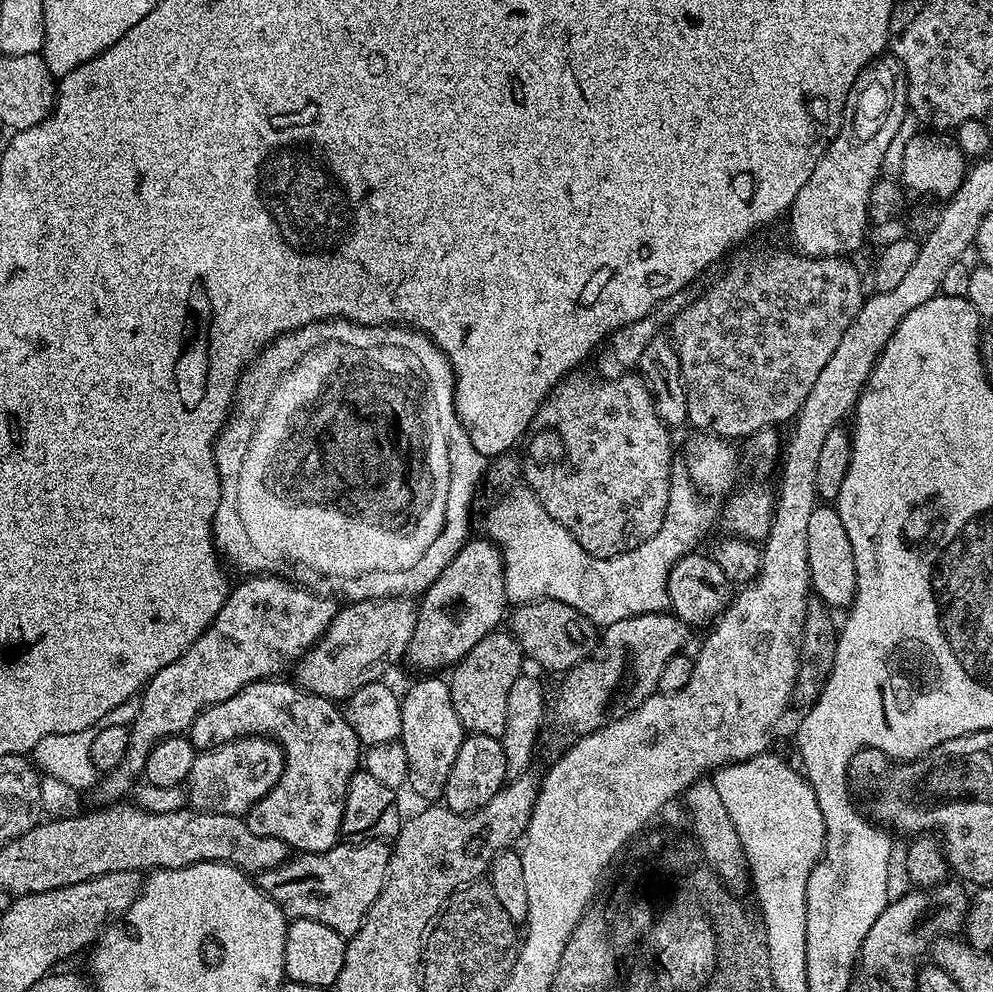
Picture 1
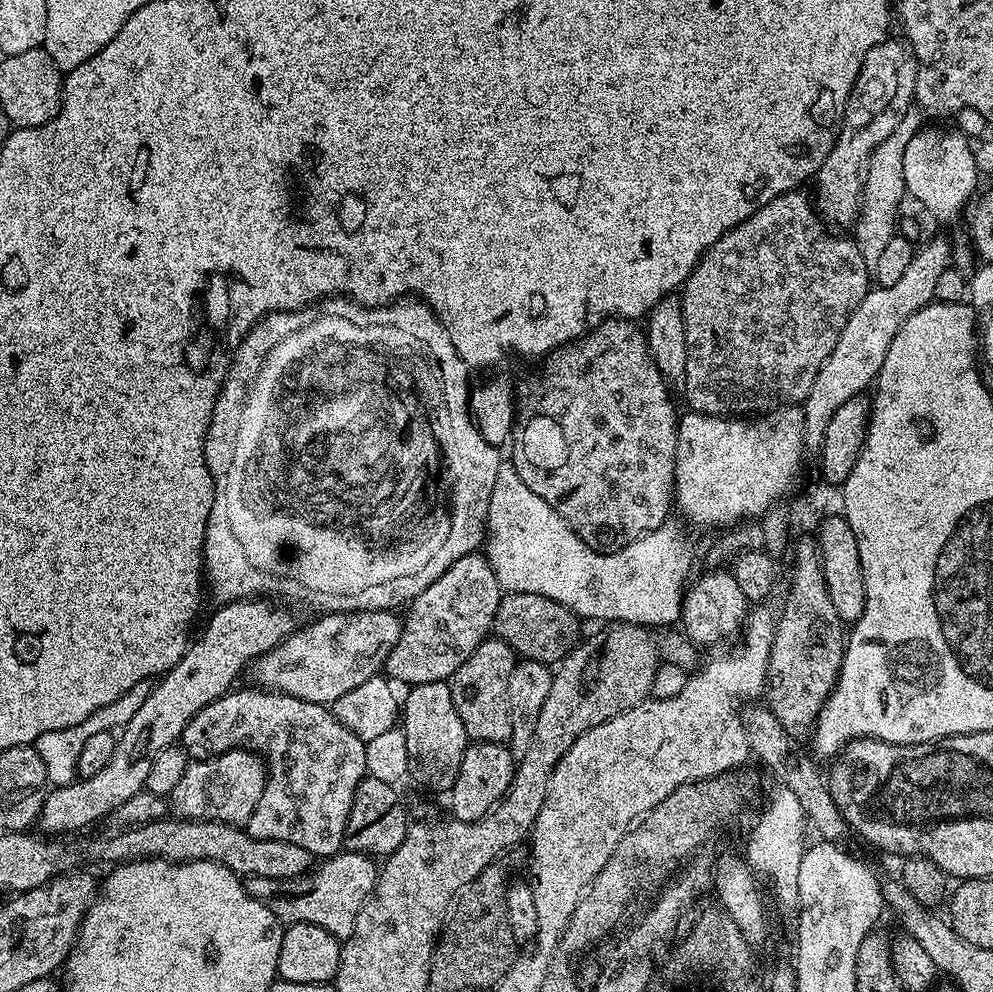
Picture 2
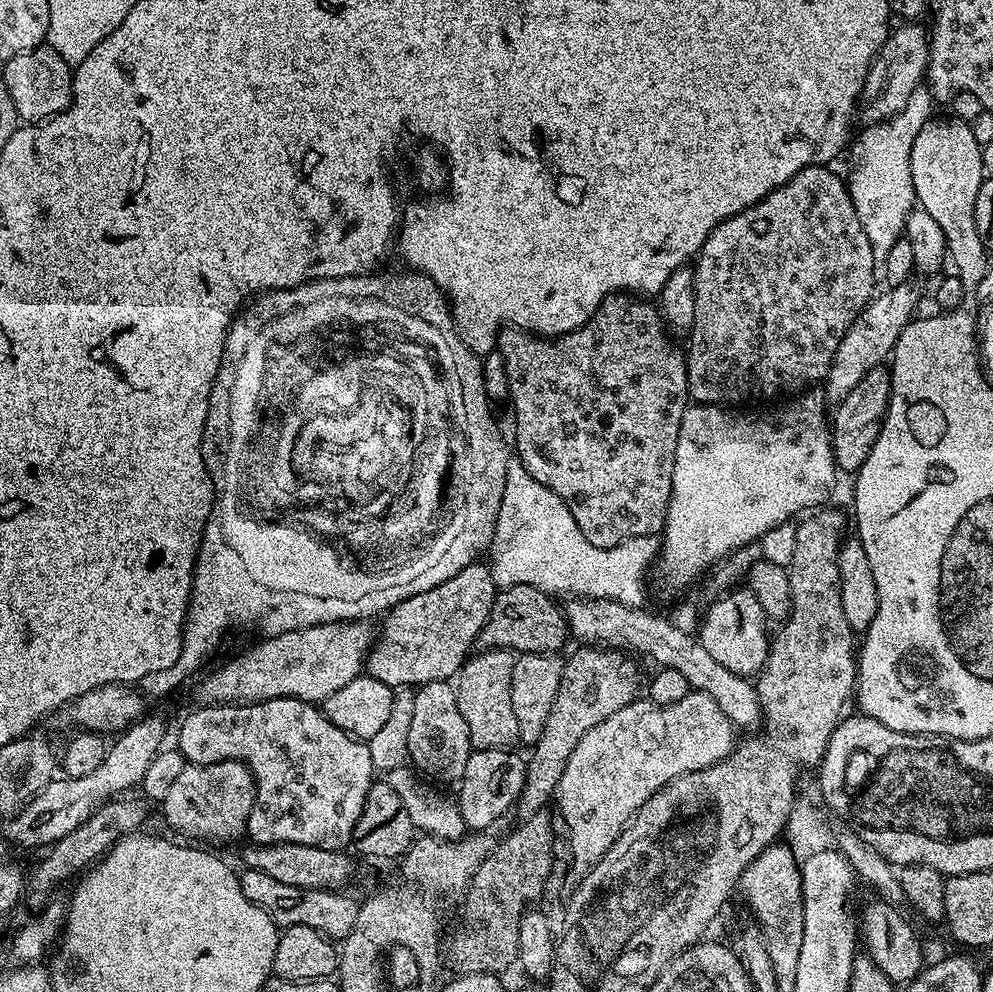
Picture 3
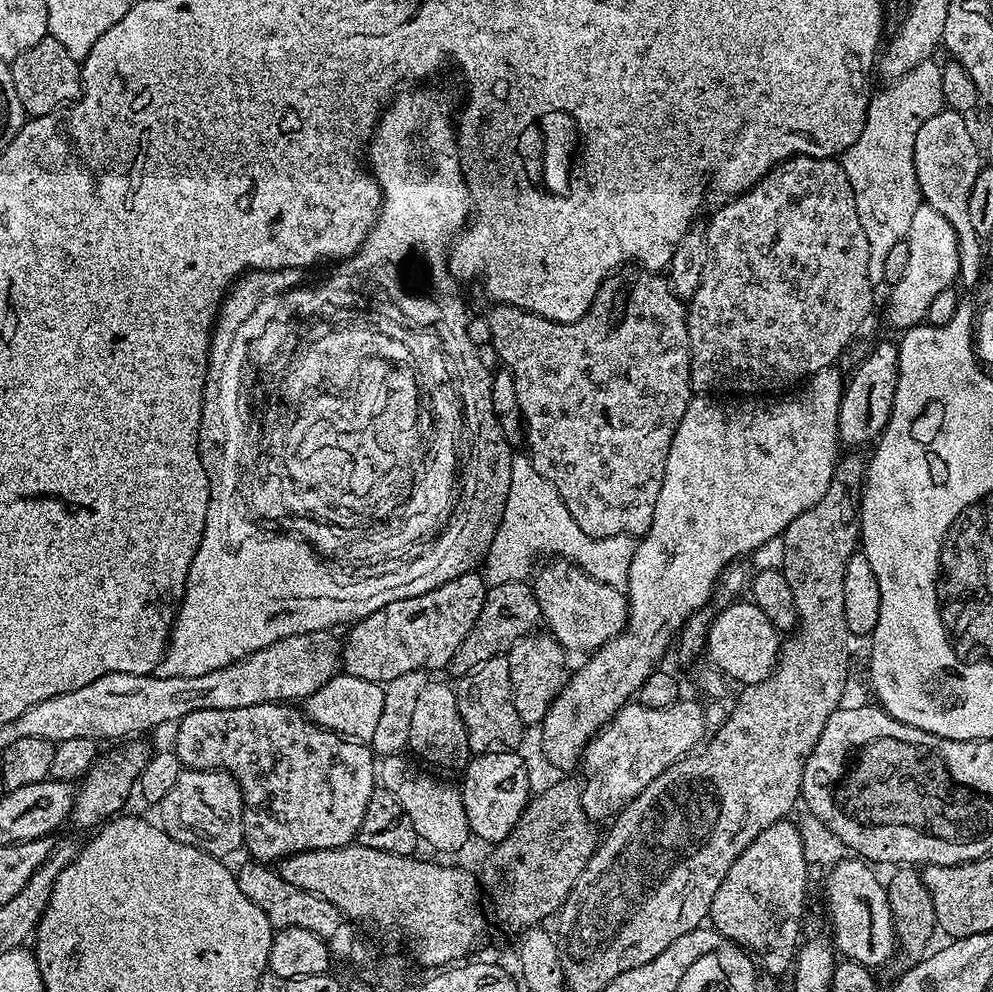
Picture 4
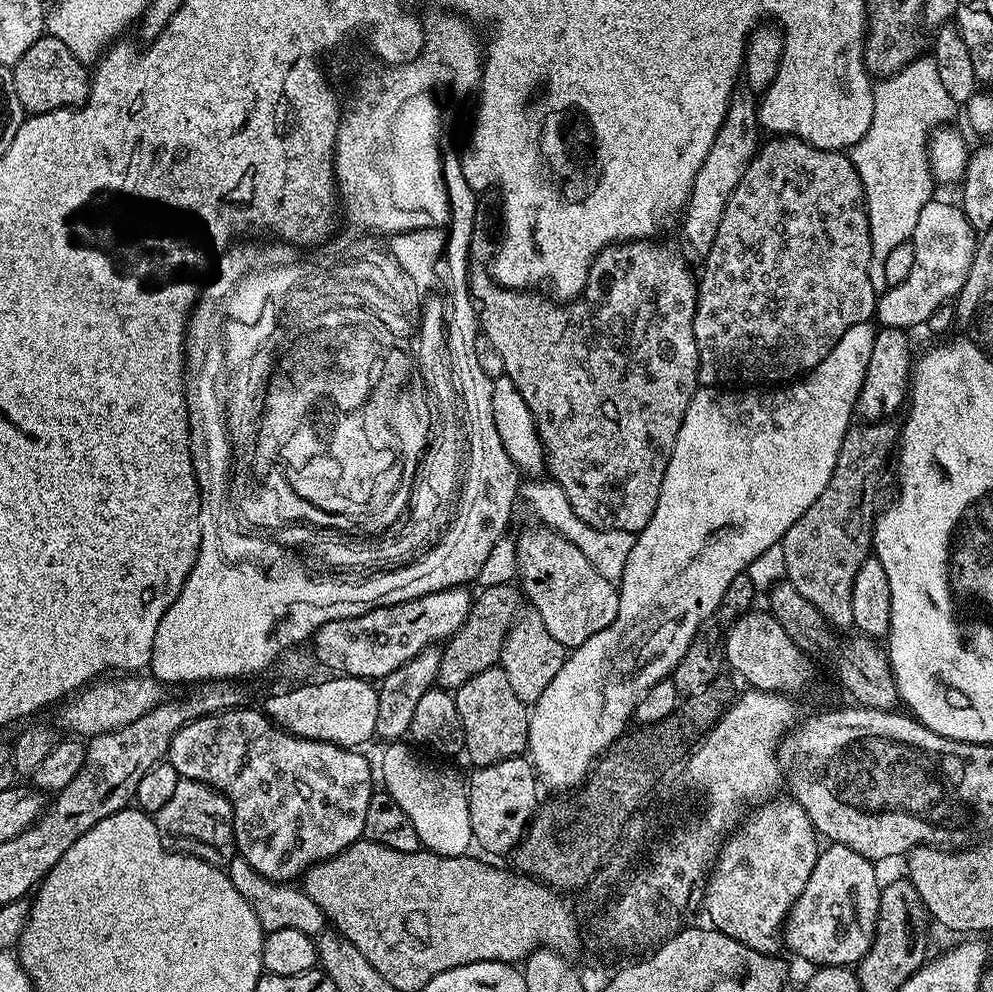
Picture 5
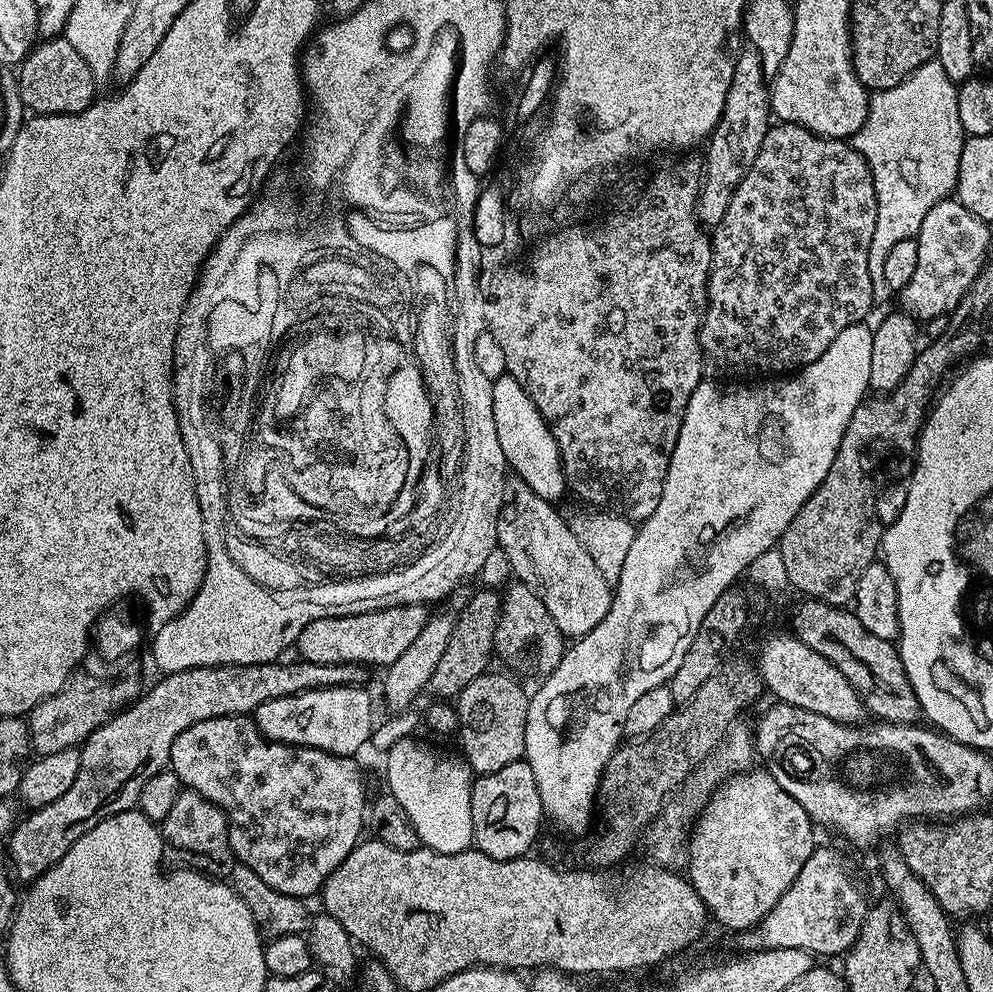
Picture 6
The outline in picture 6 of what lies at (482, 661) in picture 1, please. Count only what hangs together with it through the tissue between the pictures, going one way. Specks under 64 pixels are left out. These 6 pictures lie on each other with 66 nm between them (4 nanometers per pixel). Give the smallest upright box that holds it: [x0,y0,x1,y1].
[454,672,530,774]

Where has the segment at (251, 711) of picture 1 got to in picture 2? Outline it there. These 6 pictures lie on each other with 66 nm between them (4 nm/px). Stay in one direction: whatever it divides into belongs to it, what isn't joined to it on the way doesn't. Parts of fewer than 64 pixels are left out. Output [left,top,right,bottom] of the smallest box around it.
[182,690,366,858]

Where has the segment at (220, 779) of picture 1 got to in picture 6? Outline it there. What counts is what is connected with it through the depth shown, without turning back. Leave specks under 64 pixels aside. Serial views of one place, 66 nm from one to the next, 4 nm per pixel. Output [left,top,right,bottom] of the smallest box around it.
[162,790,238,878]

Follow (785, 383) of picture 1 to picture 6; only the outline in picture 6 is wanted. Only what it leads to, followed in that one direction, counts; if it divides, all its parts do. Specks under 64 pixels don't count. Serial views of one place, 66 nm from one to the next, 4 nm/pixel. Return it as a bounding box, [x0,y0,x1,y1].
[700,122,878,378]

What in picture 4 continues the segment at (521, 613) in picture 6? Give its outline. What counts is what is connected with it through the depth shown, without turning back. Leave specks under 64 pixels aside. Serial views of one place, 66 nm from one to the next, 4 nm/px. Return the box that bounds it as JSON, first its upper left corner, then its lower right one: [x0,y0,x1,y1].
[506,634,570,726]

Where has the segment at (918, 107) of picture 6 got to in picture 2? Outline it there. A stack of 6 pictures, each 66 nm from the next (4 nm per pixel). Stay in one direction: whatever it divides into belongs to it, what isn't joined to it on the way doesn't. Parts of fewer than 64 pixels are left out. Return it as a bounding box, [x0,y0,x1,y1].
[854,110,921,270]

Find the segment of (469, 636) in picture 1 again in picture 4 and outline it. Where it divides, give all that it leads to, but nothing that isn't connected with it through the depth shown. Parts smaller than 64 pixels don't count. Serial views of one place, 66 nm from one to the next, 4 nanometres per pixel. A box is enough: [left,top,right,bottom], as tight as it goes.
[342,570,489,686]

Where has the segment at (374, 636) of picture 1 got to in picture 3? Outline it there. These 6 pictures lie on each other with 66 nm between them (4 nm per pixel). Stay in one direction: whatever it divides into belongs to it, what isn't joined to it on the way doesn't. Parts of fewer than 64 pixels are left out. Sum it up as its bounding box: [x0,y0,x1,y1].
[196,620,374,706]

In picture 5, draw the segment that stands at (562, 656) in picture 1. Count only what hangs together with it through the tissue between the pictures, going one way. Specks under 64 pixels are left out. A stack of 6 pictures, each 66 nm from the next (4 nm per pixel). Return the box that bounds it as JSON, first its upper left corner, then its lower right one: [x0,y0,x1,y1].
[436,583,522,690]

